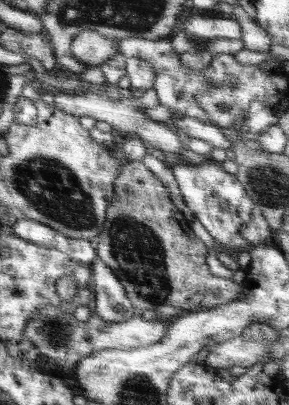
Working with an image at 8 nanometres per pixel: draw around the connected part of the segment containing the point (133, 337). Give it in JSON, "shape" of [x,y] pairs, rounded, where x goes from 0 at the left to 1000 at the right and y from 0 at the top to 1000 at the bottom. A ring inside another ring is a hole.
{"shape":[[[166,751],[145,765],[131,765],[111,780],[111,790],[97,790],[76,830],[114,844],[114,859],[131,874],[159,879],[170,894],[197,899],[208,914],[235,914],[301,879],[374,859],[484,859],[554,844],[574,830],[581,805],[588,805],[581,790],[540,785],[519,793],[467,780],[429,795],[360,795],[322,768],[308,790],[284,795],[266,790],[256,775],[228,775],[208,760]]]}

